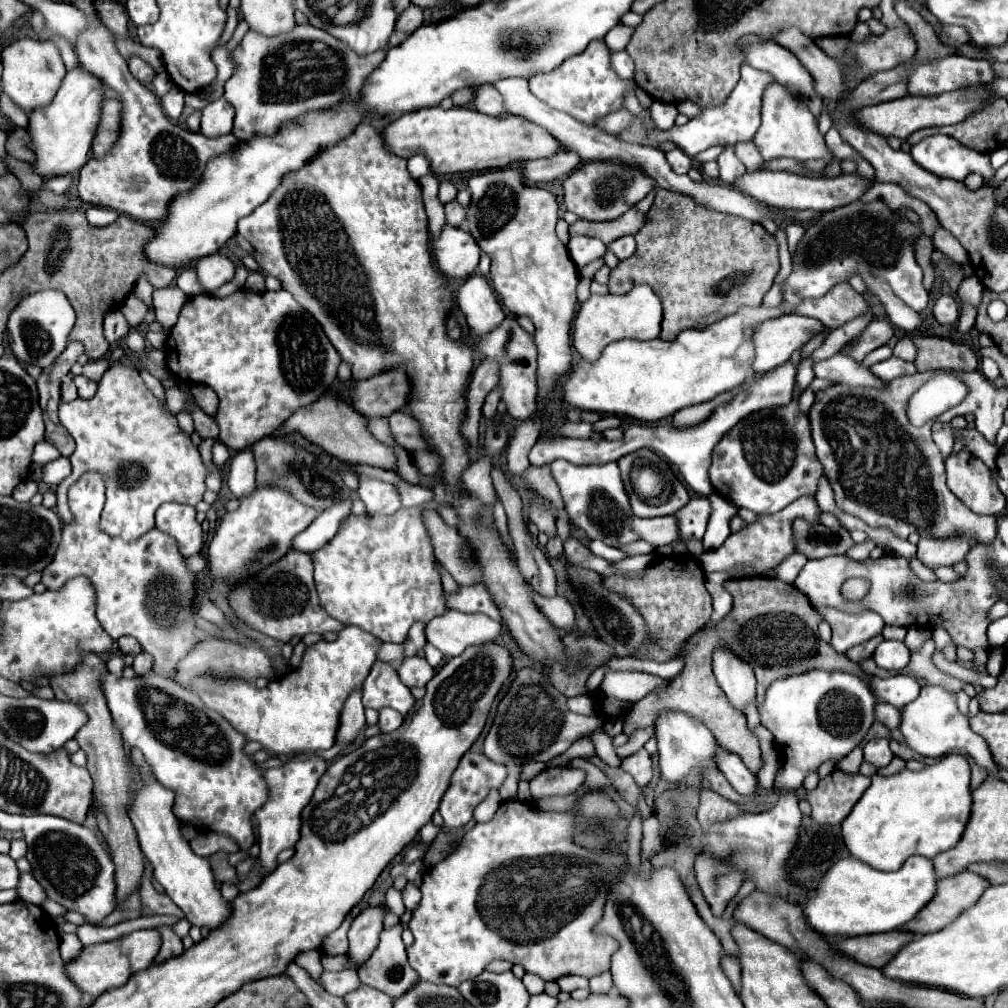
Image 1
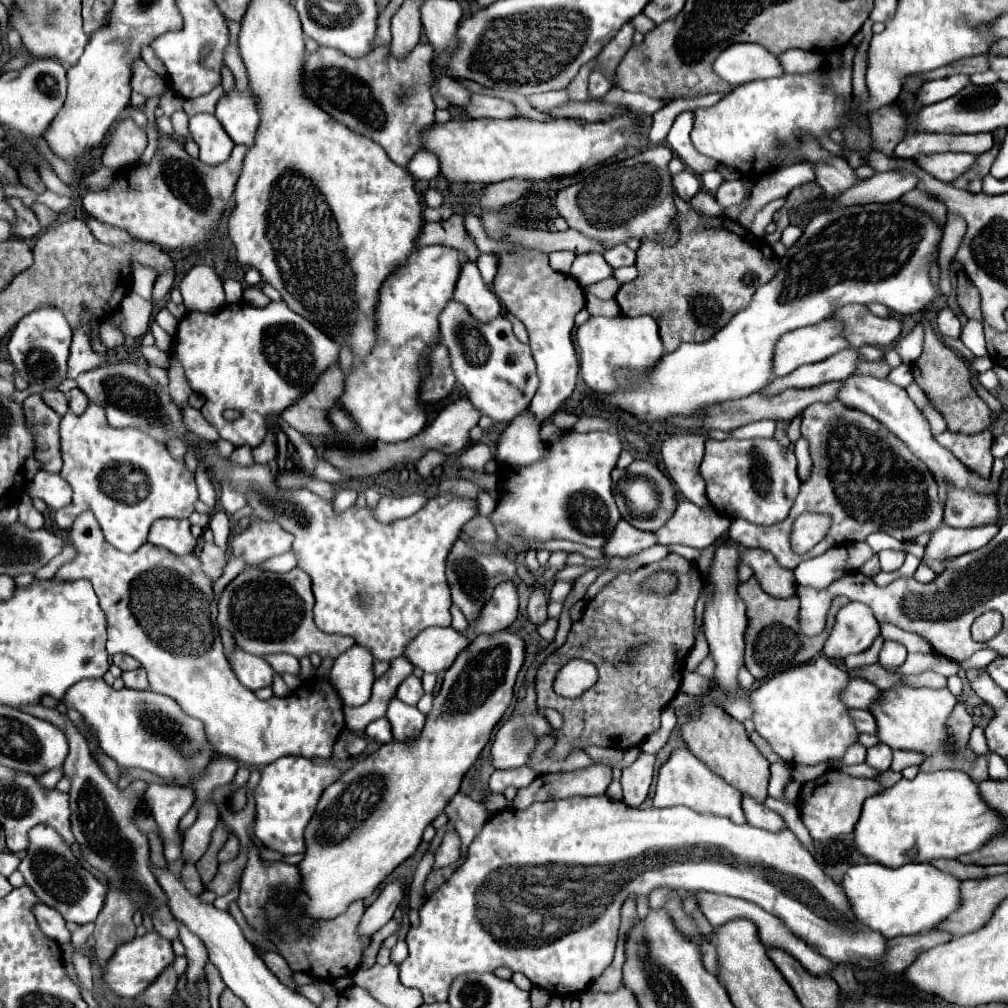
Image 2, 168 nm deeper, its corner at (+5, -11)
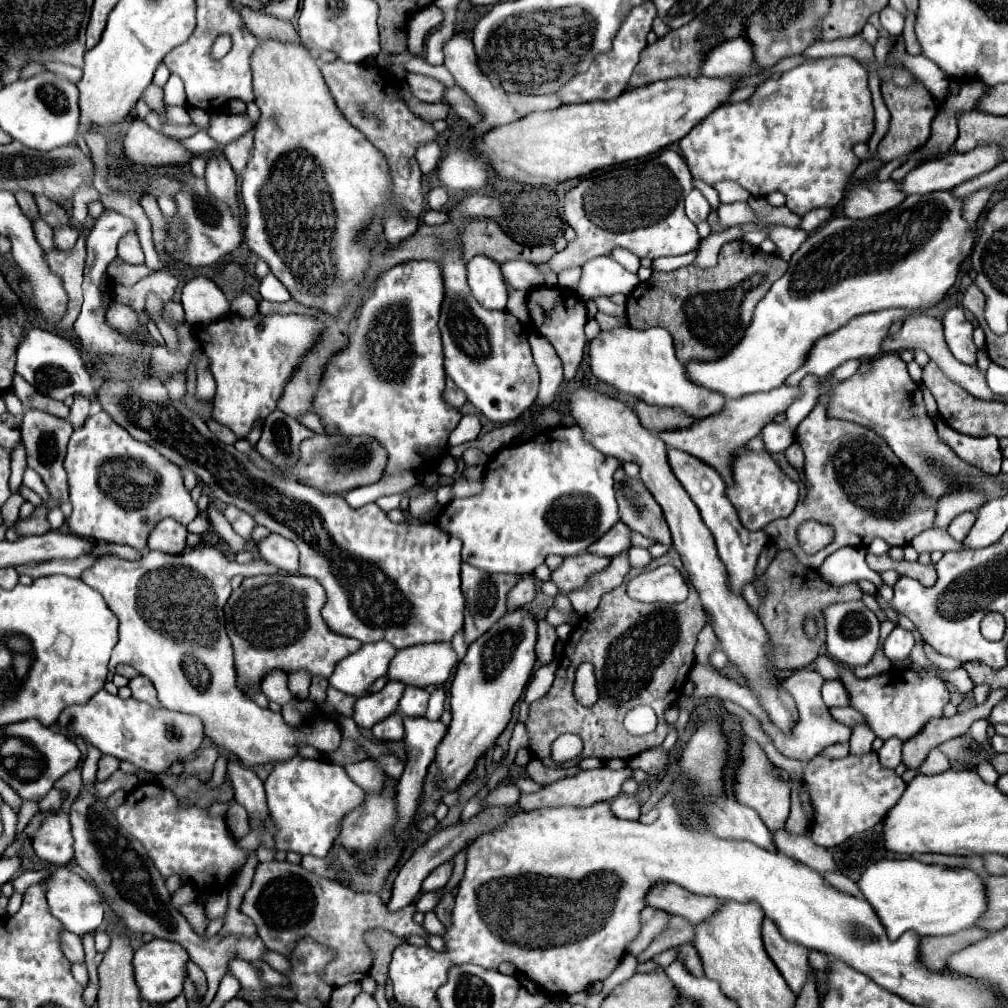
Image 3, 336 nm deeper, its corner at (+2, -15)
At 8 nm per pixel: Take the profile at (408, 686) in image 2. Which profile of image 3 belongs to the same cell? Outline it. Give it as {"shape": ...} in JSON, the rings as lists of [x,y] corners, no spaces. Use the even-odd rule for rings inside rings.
{"shape":[[[405,688],[403,698],[399,700],[399,710],[403,712],[403,716],[425,716],[427,710],[427,700],[429,700],[429,692],[425,688]]]}

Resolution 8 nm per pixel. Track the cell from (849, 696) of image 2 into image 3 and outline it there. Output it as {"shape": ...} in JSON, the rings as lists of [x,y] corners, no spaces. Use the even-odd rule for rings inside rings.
{"shape":[[[825,680],[821,686],[821,696],[823,696],[823,702],[827,704],[827,708],[849,704],[849,694],[847,694],[845,686],[841,684],[841,680]]]}

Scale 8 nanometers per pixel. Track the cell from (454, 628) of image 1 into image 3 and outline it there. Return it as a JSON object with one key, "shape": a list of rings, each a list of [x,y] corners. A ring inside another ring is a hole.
{"shape":[[[421,644],[403,648],[389,664],[387,678],[403,682],[405,686],[431,686],[443,684],[451,668],[457,664],[457,656],[451,644]]]}

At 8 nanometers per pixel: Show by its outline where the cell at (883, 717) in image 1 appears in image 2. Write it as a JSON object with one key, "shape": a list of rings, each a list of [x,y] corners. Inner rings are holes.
{"shape":[[[850,710],[854,724],[858,728],[858,732],[866,732],[866,734],[876,734],[878,726],[876,726],[876,718],[872,716],[870,710]]]}

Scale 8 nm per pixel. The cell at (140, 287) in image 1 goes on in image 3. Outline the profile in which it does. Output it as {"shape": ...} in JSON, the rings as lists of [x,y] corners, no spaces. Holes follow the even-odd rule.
{"shape":[[[129,232],[119,240],[119,258],[129,264],[145,262],[145,256],[143,256],[143,250],[141,250],[141,244],[139,244],[139,238],[135,232]]]}

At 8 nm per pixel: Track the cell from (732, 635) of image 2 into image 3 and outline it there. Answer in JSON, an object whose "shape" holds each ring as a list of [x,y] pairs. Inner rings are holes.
{"shape":[[[669,448],[667,456],[669,456],[669,464],[671,464],[671,470],[673,470],[675,478],[683,484],[685,492],[689,494],[689,498],[693,500],[693,504],[699,508],[705,526],[711,530],[711,534],[715,538],[717,552],[719,552],[719,558],[723,558],[723,564],[727,568],[731,588],[735,592],[741,592],[743,584],[747,584],[747,582],[751,582],[755,578],[757,558],[759,558],[761,550],[765,548],[765,544],[769,542],[767,532],[763,532],[763,530],[751,532],[751,530],[743,528],[743,524],[739,522],[739,516],[737,516],[735,508],[731,506],[727,494],[725,494],[725,482],[715,472],[715,468],[711,468],[709,464],[697,460],[695,456],[685,454],[681,450],[675,450],[675,448]]]}

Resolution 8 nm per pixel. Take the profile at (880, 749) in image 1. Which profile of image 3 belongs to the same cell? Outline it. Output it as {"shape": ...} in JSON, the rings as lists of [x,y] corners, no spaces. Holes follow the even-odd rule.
{"shape":[[[899,738],[885,740],[883,748],[879,750],[881,764],[887,768],[897,768],[901,764],[901,746],[903,746],[903,742]]]}

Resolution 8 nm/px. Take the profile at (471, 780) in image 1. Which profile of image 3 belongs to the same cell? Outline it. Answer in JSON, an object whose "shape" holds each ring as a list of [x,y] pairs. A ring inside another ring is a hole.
{"shape":[[[445,862],[445,864],[437,866],[437,868],[423,880],[421,890],[423,890],[423,892],[431,892],[431,890],[443,888],[443,886],[449,882],[451,872],[453,872],[453,862]]]}

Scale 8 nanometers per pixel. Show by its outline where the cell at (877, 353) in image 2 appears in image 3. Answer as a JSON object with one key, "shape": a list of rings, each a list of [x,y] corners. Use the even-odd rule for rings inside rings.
{"shape":[[[847,360],[847,364],[841,364],[835,372],[833,372],[833,382],[841,382],[843,378],[847,380],[849,376],[853,376],[859,370],[859,360]]]}

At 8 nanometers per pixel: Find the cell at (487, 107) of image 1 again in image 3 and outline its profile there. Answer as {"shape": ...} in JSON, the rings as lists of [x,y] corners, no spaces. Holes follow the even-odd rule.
{"shape":[[[405,74],[405,80],[409,84],[409,90],[415,98],[419,98],[421,102],[441,102],[443,100],[443,84],[435,78],[429,76],[421,76],[421,74]]]}

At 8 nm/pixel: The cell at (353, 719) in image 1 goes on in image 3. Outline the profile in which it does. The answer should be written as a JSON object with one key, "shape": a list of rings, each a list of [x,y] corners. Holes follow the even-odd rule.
{"shape":[[[387,642],[363,644],[355,654],[343,658],[337,664],[329,684],[357,698],[365,696],[369,694],[369,686],[387,674],[387,666],[395,654],[397,650]]]}

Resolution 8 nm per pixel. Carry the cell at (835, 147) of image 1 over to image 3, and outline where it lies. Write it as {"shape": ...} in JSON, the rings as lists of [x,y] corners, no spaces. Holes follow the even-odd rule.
{"shape":[[[839,56],[839,58],[819,58],[819,60],[813,60],[813,58],[807,58],[807,62],[795,66],[793,70],[785,72],[779,80],[765,80],[751,98],[743,100],[743,102],[733,102],[733,104],[725,104],[721,108],[717,108],[713,114],[709,114],[701,124],[697,124],[683,140],[681,140],[681,152],[683,152],[683,158],[691,170],[691,174],[695,178],[701,178],[705,184],[709,186],[715,186],[717,182],[721,180],[735,180],[737,184],[741,184],[745,190],[749,190],[753,196],[757,198],[763,198],[771,192],[783,192],[787,196],[787,208],[795,214],[807,214],[809,210],[813,208],[821,208],[821,206],[837,206],[843,198],[849,181],[853,175],[853,170],[861,164],[861,160],[853,154],[853,146],[857,142],[867,142],[869,136],[871,136],[871,128],[869,126],[875,126],[873,124],[875,116],[873,116],[873,98],[871,98],[871,90],[869,90],[869,84],[867,84],[867,70],[863,64],[859,64],[855,58],[849,58],[849,56]]]}

